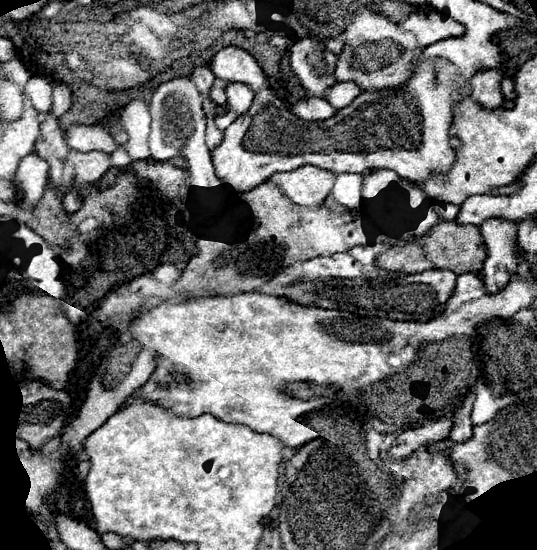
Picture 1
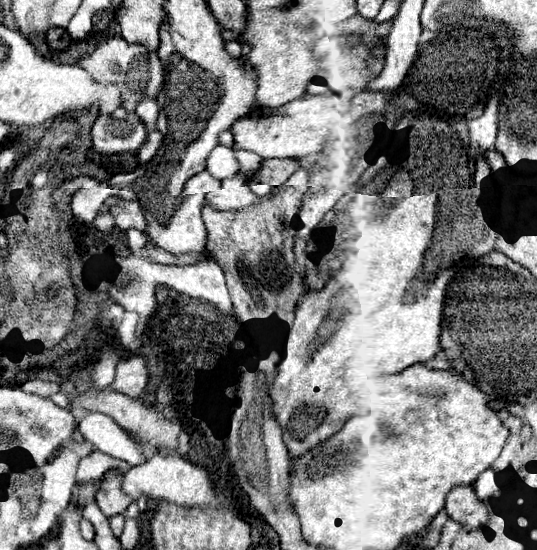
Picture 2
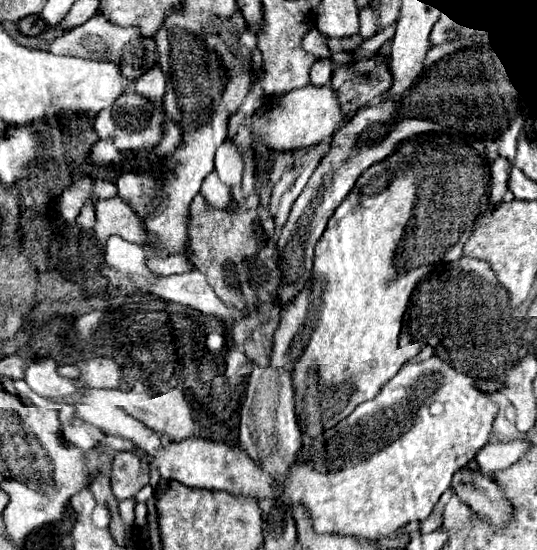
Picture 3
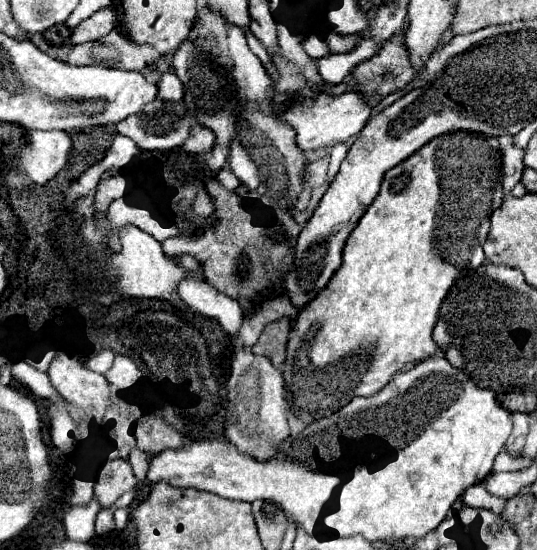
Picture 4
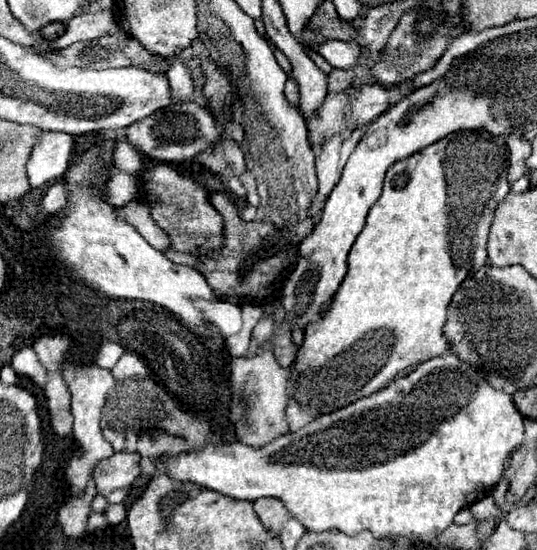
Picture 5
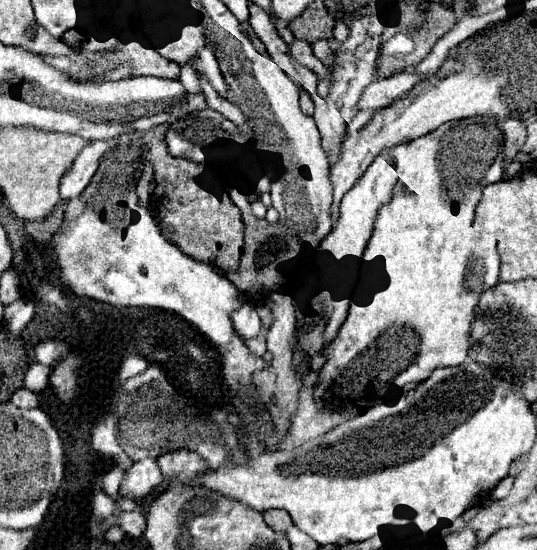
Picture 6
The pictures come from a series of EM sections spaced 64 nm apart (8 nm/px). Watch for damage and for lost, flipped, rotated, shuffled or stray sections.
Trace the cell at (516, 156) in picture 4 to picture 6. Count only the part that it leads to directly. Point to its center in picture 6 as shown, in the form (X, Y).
(515, 128)

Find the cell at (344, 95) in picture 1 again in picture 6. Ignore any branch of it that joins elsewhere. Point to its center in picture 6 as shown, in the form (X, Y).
(189, 77)

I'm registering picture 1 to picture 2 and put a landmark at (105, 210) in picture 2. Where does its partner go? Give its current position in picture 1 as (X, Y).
(232, 86)

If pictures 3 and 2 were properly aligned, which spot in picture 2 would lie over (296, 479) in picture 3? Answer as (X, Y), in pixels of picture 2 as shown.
(283, 493)

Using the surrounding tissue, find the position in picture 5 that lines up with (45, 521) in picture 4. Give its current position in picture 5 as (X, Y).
(36, 519)

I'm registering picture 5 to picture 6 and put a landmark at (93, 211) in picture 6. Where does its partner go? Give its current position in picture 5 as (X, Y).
(72, 203)

